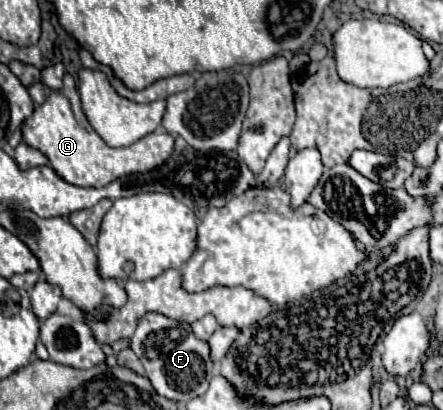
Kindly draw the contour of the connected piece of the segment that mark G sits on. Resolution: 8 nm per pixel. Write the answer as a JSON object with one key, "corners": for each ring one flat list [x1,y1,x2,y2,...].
{"corners":[[52,92,50,98,42,106,36,106,34,114,26,120,22,130,22,140,46,154,52,168,58,176,74,186,90,186,102,188,116,178,128,174,144,174,154,168,160,168,174,152,174,136,166,132,152,132,134,142,128,148,112,148,108,146,96,132,86,132,74,118,70,102,64,94]]}

